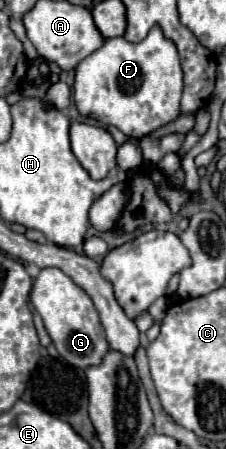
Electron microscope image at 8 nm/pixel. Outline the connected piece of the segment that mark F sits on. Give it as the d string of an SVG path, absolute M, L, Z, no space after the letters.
M154 25L148 37L142 39L140 43L130 43L124 37L106 39L100 49L82 59L74 75L74 103L80 115L96 119L100 125L114 125L124 135L140 139L180 117L182 87L184 87L184 73L178 49L170 39L164 37L160 25Z

